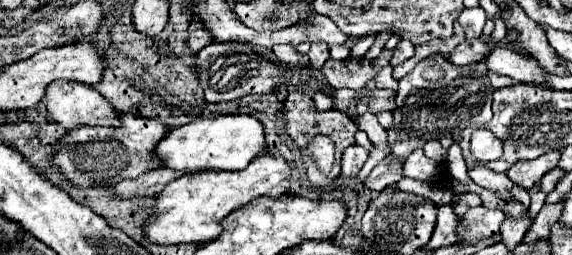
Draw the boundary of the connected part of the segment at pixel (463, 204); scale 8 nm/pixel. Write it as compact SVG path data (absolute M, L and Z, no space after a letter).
M459 194L459 196L455 198L453 210L455 210L455 214L457 214L457 216L463 216L469 208L479 206L479 204L481 204L481 200L479 200L479 196L477 196L477 194Z

